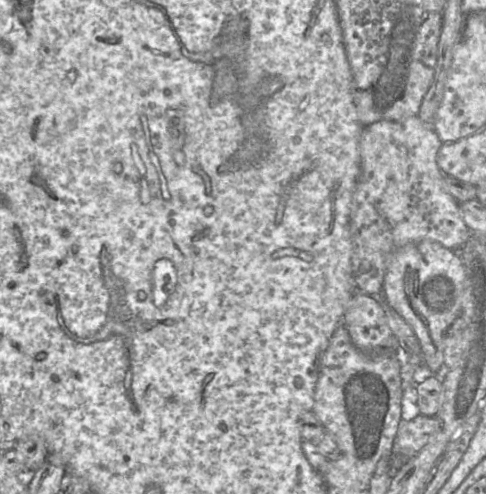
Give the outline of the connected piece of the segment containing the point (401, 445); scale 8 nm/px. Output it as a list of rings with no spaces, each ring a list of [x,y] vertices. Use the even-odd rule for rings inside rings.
[[[418,415],[411,420],[402,419],[394,439],[393,453],[412,457],[428,443],[437,428],[436,415],[433,417]]]

